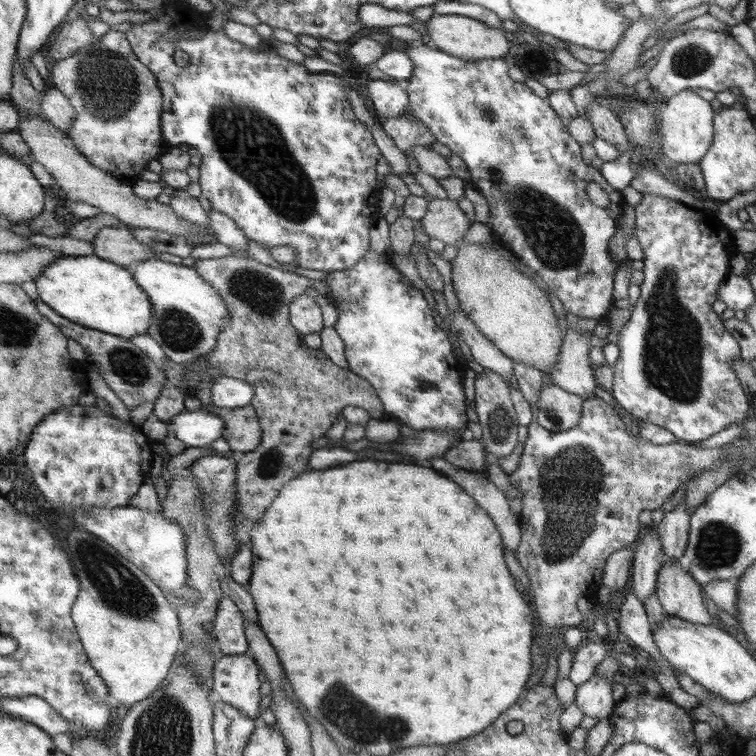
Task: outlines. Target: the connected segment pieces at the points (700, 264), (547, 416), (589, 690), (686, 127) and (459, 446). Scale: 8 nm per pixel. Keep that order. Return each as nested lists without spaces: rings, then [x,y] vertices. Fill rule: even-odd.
[[[642,192],[642,199],[640,204],[634,208],[636,223],[634,223],[634,236],[638,239],[640,246],[644,253],[644,267],[642,272],[644,273],[644,279],[640,287],[640,297],[633,305],[633,310],[628,322],[618,332],[618,346],[619,346],[619,358],[616,364],[612,366],[614,374],[614,385],[612,385],[612,396],[616,398],[618,406],[624,408],[626,414],[631,418],[639,419],[647,423],[661,426],[666,430],[669,430],[676,436],[680,442],[698,442],[710,438],[712,434],[718,434],[722,432],[724,428],[728,428],[730,424],[736,424],[748,418],[748,412],[750,412],[750,400],[732,368],[732,362],[740,358],[740,346],[738,342],[732,338],[730,332],[726,332],[724,328],[724,320],[719,314],[712,310],[712,304],[718,300],[718,288],[720,284],[726,279],[726,274],[730,270],[730,256],[736,254],[736,248],[734,248],[734,240],[732,240],[732,234],[722,223],[720,223],[716,216],[710,212],[705,212],[700,207],[692,208],[688,205],[684,205],[678,200],[672,200],[672,198],[664,198],[664,196],[656,196],[652,192]]]
[[[545,384],[538,399],[535,420],[552,432],[562,432],[579,426],[583,416],[584,398],[560,386]]]
[[[600,670],[598,673],[594,674],[582,687],[578,687],[574,702],[584,713],[584,716],[598,718],[598,720],[601,721],[602,719],[609,718],[609,716],[612,715],[612,712],[615,712],[617,697],[614,695],[613,682],[616,681],[616,678],[613,680],[603,678],[602,670]]]
[[[689,89],[688,91],[679,92],[675,96],[672,96],[667,104],[663,106],[663,112],[660,112],[660,134],[662,137],[662,157],[668,157],[670,160],[677,162],[677,164],[696,164],[700,162],[700,159],[707,155],[710,146],[713,145],[713,119],[715,112],[708,100],[704,100],[698,96],[696,90]]]
[[[470,436],[451,446],[440,457],[454,466],[466,469],[467,471],[481,472],[486,466],[486,451],[481,439],[474,439]]]

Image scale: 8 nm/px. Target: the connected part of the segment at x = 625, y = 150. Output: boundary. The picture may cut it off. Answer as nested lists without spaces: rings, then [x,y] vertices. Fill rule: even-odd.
[[[591,102],[587,108],[587,120],[592,123],[596,137],[616,146],[621,154],[633,154],[633,148],[628,141],[623,123],[615,116],[613,110],[601,106],[598,102]]]

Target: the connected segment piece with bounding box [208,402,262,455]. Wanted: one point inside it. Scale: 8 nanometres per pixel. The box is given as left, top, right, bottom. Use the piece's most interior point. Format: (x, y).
(242, 430)

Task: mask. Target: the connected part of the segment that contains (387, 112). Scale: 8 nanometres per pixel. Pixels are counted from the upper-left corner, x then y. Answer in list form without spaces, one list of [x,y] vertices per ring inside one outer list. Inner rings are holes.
[[[368,80],[368,97],[372,100],[376,113],[386,118],[403,117],[409,106],[406,82],[384,82],[384,80]]]

